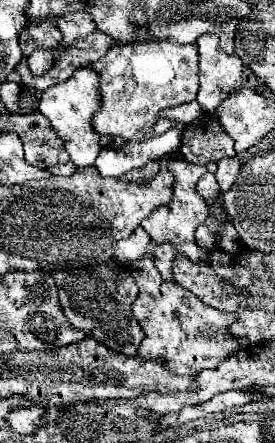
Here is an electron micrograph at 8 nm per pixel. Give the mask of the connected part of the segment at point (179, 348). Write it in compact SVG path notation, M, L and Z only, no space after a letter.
M153 252L133 262L129 270L139 286L139 296L131 310L145 334L137 348L137 356L141 360L159 360L161 366L177 376L193 376L201 370L215 370L229 356L241 352L243 346L229 332L229 324L233 324L237 316L233 312L221 312L205 306L195 294L189 294L189 290L173 280L165 282L155 268Z

